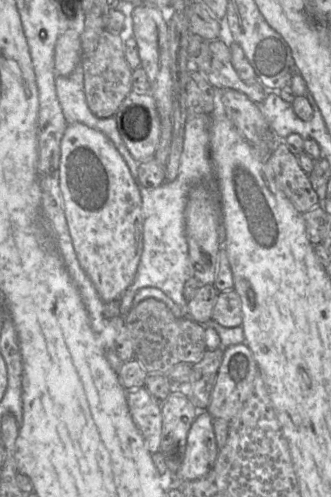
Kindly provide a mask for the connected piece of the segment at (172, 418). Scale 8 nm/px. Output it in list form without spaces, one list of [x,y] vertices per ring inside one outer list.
[[[172,394],[161,406],[162,434],[159,452],[172,476],[179,470],[186,450],[187,436],[196,418],[205,409],[197,409],[184,395]]]

